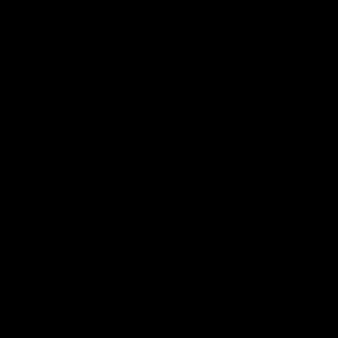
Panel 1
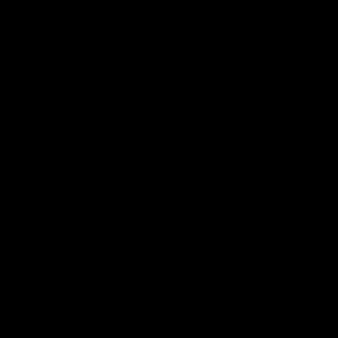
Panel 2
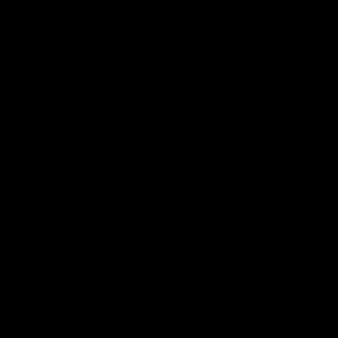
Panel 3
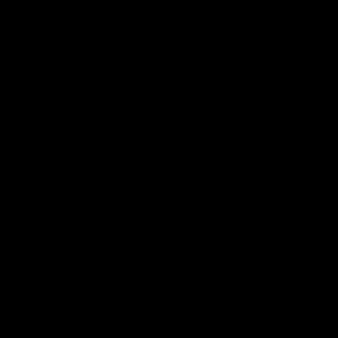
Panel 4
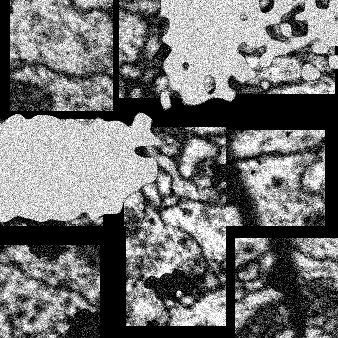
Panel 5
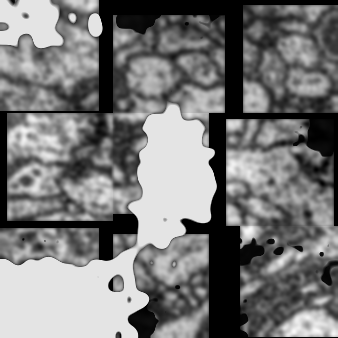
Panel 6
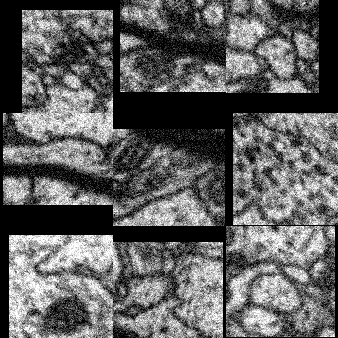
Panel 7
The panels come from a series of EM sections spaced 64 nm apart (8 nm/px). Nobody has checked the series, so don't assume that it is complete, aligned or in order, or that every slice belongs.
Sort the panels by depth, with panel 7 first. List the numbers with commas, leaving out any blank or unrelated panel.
7, 6, 5

